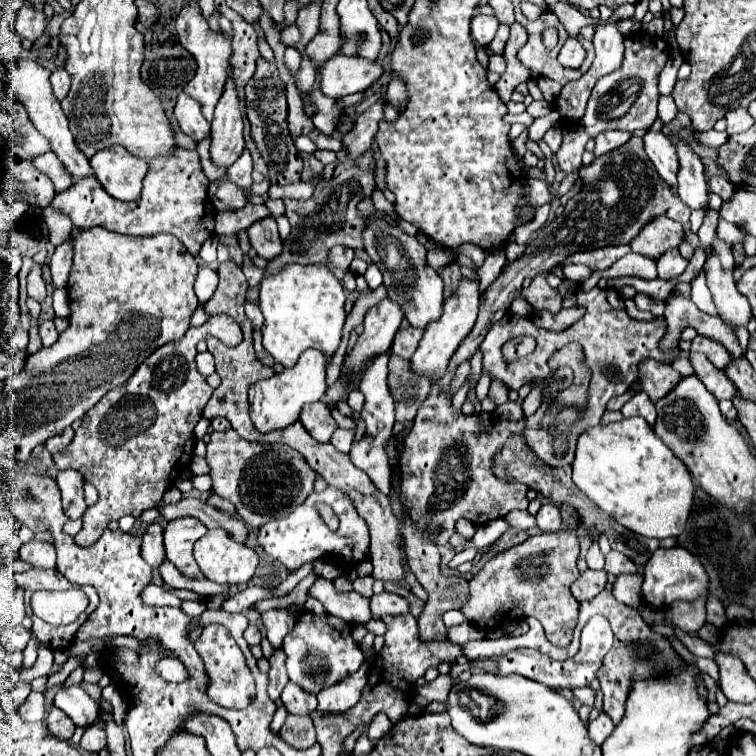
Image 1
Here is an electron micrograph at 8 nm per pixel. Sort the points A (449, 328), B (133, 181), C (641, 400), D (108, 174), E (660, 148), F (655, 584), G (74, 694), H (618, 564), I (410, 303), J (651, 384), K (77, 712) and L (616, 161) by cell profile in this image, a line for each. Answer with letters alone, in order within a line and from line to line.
A
B D
C
E
F
G K
H
I
J
L

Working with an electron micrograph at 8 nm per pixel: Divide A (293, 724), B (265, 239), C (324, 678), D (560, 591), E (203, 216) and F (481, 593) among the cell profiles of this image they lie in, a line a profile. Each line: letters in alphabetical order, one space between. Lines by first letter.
A
B
C
D F
E

